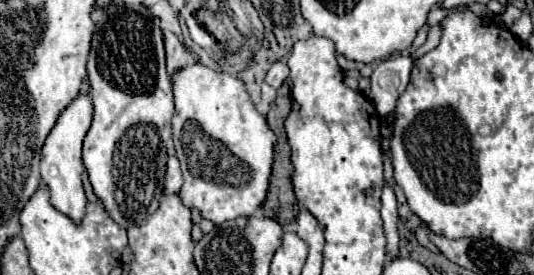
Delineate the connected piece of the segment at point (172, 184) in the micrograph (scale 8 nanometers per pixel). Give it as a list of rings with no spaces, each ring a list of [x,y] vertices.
[[[169,157],[165,193],[177,193],[181,189],[181,183],[183,183],[183,177],[181,177],[181,169],[179,169],[179,161],[177,161],[177,157]]]

